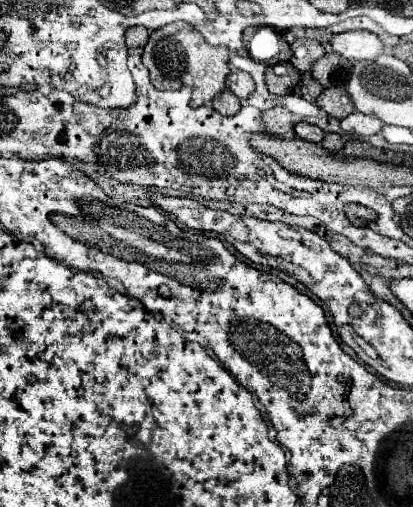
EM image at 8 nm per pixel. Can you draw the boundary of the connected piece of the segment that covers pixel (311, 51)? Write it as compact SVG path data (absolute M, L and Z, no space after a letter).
M312 38L294 40L292 50L294 50L294 56L290 58L290 64L294 68L298 68L300 72L310 72L312 64L326 54L324 46L318 40L312 40Z

